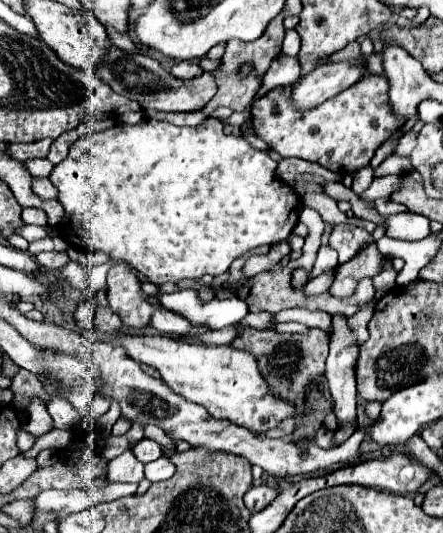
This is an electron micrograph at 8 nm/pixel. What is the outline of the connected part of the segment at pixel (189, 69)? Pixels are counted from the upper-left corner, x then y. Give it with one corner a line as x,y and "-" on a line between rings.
182,61
182,63
176,63
176,65
172,67
172,73
174,73
174,77
178,77
178,79
192,79
192,77
202,75
204,69
202,69
198,63

